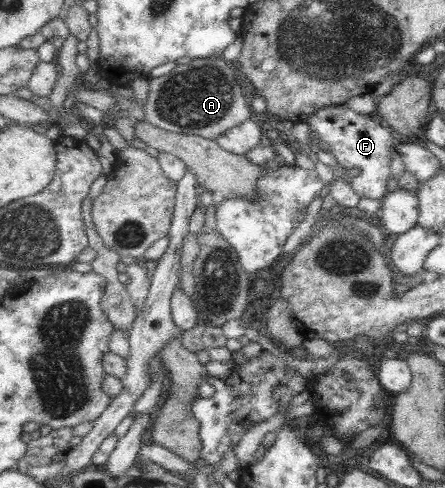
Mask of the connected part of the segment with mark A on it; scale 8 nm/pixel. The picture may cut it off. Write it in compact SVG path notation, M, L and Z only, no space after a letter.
M217 57L193 59L186 64L176 65L173 72L149 79L148 97L141 106L145 112L145 120L169 132L217 139L253 116L254 112L251 112L247 98L243 94L243 86L237 82L239 73L240 70L235 70L235 66L229 66L225 59Z

